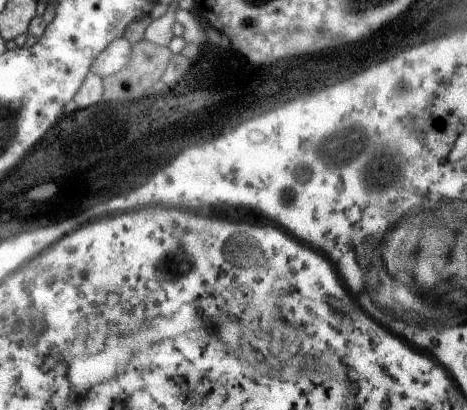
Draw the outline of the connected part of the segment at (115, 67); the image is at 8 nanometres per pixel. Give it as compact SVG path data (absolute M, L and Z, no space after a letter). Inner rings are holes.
M125 37L111 40L98 56L94 58L89 72L101 79L108 74L118 72L130 60L131 45Z

